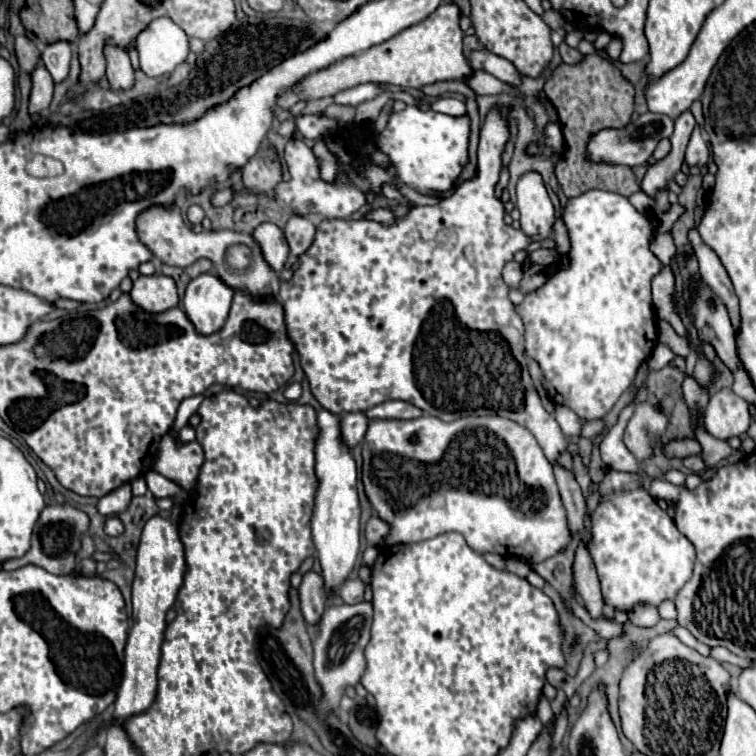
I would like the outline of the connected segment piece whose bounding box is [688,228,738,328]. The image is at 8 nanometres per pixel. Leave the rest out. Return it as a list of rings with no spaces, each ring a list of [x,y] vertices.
[[[692,228],[688,232],[688,242],[692,246],[692,252],[694,252],[698,264],[700,264],[700,276],[720,296],[720,300],[728,308],[728,314],[730,314],[730,320],[732,320],[734,328],[738,328],[738,298],[734,294],[732,282],[730,282],[722,262],[718,260],[716,252],[702,242],[696,228]]]

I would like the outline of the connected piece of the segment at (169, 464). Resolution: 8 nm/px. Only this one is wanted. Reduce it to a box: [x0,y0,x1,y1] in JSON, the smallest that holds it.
[154,434,202,490]

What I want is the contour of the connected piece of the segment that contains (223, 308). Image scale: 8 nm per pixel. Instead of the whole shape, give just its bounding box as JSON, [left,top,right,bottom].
[184,274,234,336]

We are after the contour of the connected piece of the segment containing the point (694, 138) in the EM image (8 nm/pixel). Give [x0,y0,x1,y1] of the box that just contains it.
[686,128,708,164]

